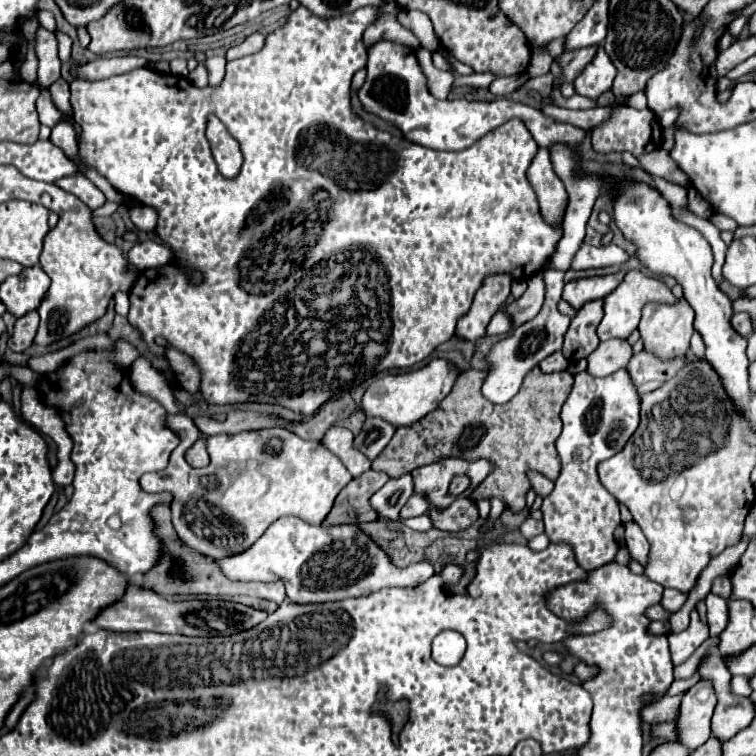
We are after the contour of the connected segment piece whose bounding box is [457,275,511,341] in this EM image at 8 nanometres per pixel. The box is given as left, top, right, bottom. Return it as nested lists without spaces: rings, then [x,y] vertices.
[[[493,275],[487,277],[481,289],[475,295],[471,309],[459,319],[457,335],[467,337],[469,341],[477,341],[485,335],[485,327],[489,319],[497,313],[499,305],[507,301],[511,293],[511,277],[509,275]]]

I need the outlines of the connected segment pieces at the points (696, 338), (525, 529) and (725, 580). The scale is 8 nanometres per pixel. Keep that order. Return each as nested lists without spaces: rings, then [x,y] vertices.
[[[697,331],[692,335],[690,349],[697,359],[705,359],[705,344],[701,335]]]
[[[527,517],[527,519],[521,523],[519,531],[521,531],[521,535],[523,535],[525,539],[531,539],[531,537],[543,533],[543,521],[535,521],[533,517]]]
[[[721,575],[721,577],[717,577],[715,581],[713,581],[713,593],[715,595],[721,595],[723,599],[729,599],[731,597],[731,589],[733,585],[731,585],[731,579],[729,579],[729,575]]]

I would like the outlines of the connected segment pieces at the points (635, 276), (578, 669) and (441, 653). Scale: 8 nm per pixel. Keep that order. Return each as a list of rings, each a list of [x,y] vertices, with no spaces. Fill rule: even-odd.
[[[629,271],[625,275],[625,279],[621,281],[621,285],[613,293],[609,293],[605,297],[605,307],[603,307],[605,315],[603,315],[601,323],[597,325],[599,341],[627,339],[637,329],[637,323],[639,323],[639,317],[641,317],[641,309],[647,303],[667,303],[667,305],[673,305],[673,303],[677,303],[677,297],[671,293],[671,289],[663,281],[647,277],[647,275],[639,273],[639,271]]]
[[[582,662],[575,665],[575,668],[573,669],[574,675],[577,676],[582,681],[591,679],[591,677],[593,677],[593,675],[597,675],[598,672],[599,672],[598,667],[589,667],[588,665],[585,665]]]
[[[445,629],[433,639],[433,659],[439,665],[453,667],[457,665],[457,661],[461,661],[466,648],[466,641],[461,633]]]

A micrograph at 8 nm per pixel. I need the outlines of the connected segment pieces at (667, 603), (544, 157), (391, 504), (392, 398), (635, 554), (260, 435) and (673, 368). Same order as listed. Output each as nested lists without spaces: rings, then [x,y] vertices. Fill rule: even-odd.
[[[666,588],[663,592],[661,604],[667,611],[674,613],[674,608],[680,608],[680,598],[688,598],[688,595],[675,589]]]
[[[545,149],[537,151],[535,159],[527,169],[527,179],[539,197],[543,217],[549,223],[555,223],[555,221],[559,223],[567,205],[567,191],[561,179],[557,179],[549,161],[549,153],[545,153]]]
[[[407,473],[397,479],[389,479],[381,491],[373,493],[369,503],[373,505],[373,509],[379,517],[399,519],[399,511],[411,495],[413,495],[413,479]]]
[[[433,359],[425,367],[409,373],[385,375],[367,387],[361,399],[361,411],[365,417],[381,417],[383,421],[389,421],[389,425],[393,427],[413,425],[439,405],[439,401],[451,391],[455,379],[457,369],[449,365],[445,359]]]
[[[627,521],[627,523],[623,523],[623,527],[625,527],[625,543],[627,543],[631,557],[637,559],[641,565],[645,565],[647,553],[649,553],[649,543],[647,543],[645,535],[641,533],[641,527],[635,521]]]
[[[144,357],[134,361],[129,370],[129,377],[136,390],[158,401],[168,414],[172,414],[165,417],[165,425],[169,425],[169,429],[173,429],[179,437],[179,445],[177,445],[177,449],[173,449],[167,469],[163,469],[159,473],[145,473],[141,479],[141,485],[149,493],[155,493],[155,491],[173,493],[173,497],[175,497],[173,527],[175,527],[177,535],[191,549],[195,549],[203,555],[221,559],[221,557],[241,553],[247,547],[251,547],[261,537],[261,533],[283,515],[295,515],[295,517],[301,517],[309,525],[321,525],[321,521],[331,511],[337,493],[353,479],[349,475],[349,471],[345,469],[345,465],[333,453],[329,453],[321,443],[305,441],[305,439],[297,437],[295,433],[291,433],[287,429],[279,429],[279,427],[259,429],[259,431],[243,431],[237,435],[223,433],[223,435],[207,437],[205,443],[207,443],[207,453],[211,457],[211,463],[205,469],[193,469],[185,461],[185,453],[197,439],[201,439],[201,431],[197,431],[193,419],[176,415],[179,410],[175,403],[174,388],[166,383],[160,370]]]
[[[641,351],[641,353],[631,357],[631,361],[627,365],[627,373],[629,373],[633,385],[643,385],[643,383],[653,381],[653,379],[667,381],[685,365],[685,361],[689,361],[689,357],[677,357],[673,361],[661,361],[655,355]]]

